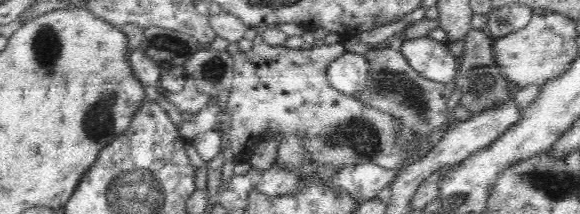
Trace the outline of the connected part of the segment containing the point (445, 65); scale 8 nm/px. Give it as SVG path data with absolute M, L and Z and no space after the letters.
M428 35L404 41L401 53L410 68L425 79L439 83L455 82L460 60L449 51L446 43L430 39Z

